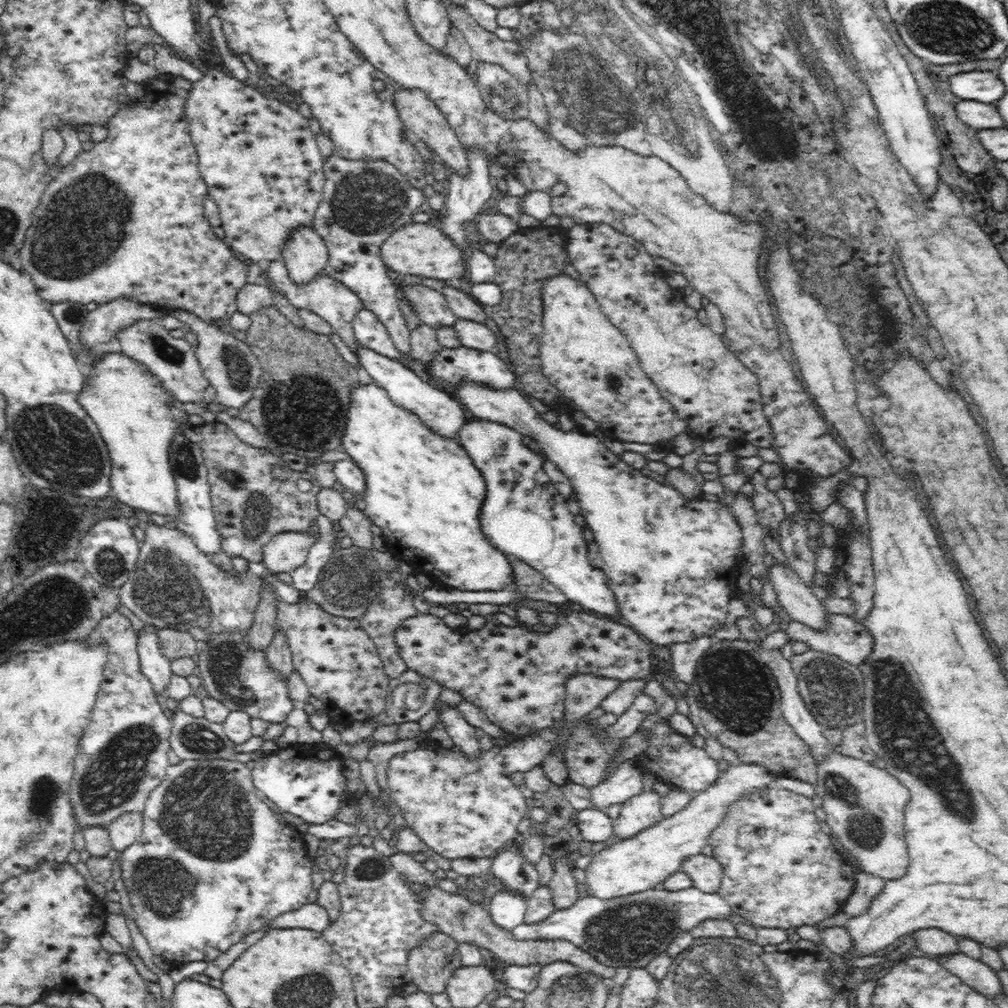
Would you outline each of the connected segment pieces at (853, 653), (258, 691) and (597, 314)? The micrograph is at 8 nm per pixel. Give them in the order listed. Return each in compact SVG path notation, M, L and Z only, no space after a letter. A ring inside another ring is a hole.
M832 613L828 620L828 630L824 632L818 632L807 624L794 620L785 624L784 628L788 637L791 637L794 641L803 642L809 650L836 656L843 662L852 665L862 665L868 659L874 647L873 637L866 631L864 624L854 621L852 617L847 615Z
M237 631L234 639L220 637L216 645L199 648L194 656L196 674L208 696L218 700L230 712L244 712L251 719L258 718L268 723L285 722L296 708L289 696L288 680L278 671L269 669L266 650L254 649L247 636L247 631Z
M565 273L554 274L542 282L540 294L543 301L543 332L539 346L541 370L546 380L567 398L570 406L562 412L581 410L598 427L615 431L617 439L623 442L656 444L672 440L682 430L688 430L686 418L680 417L652 380L646 378L647 373L638 362L627 336L601 312L596 298L580 279Z

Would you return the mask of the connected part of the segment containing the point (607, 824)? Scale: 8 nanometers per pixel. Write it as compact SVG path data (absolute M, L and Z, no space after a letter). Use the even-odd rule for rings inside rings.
M584 809L576 812L575 824L583 840L588 842L604 842L612 836L612 818L606 815L605 810Z

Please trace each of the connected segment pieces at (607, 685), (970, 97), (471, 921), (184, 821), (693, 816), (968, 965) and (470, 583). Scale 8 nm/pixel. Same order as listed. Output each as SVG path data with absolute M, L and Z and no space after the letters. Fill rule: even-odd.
M582 674L570 678L566 682L566 719L574 721L588 715L620 684L618 680Z
M995 71L964 72L950 80L950 91L961 100L994 103L1006 93Z
M431 885L426 892L427 895L423 897L424 906L422 908L424 921L431 922L440 932L452 937L458 943L473 942L481 948L491 950L496 958L508 965L534 964L534 962L550 965L553 962L564 961L576 965L584 975L594 972L605 980L610 980L616 974L615 968L599 963L592 958L592 955L574 946L568 940L518 940L513 935L513 931L504 930L491 920L485 906L476 905L462 895L448 894L435 885Z
M214 758L212 760L180 760L178 764L168 765L166 777L161 780L159 787L152 791L147 798L142 815L142 832L136 842L125 848L118 857L121 878L125 884L132 911L131 917L139 931L147 938L152 952L156 956L163 956L163 960L172 969L179 969L181 965L192 960L214 960L222 952L226 952L232 944L240 942L247 934L264 927L271 919L276 919L284 913L298 910L308 902L308 894L312 892L312 856L306 850L303 834L290 824L282 820L280 814L272 812L260 798L256 798L253 777L246 765L236 760Z
M731 764L728 770L717 778L716 784L700 792L686 808L670 818L661 819L632 838L621 839L620 842L612 843L599 852L593 852L588 866L584 869L584 896L608 900L660 887L660 884L678 871L687 859L700 854L704 844L709 843L711 831L723 822L726 812L740 798L745 798L748 792L754 792L758 788L766 788L776 778L778 776L766 770L764 765Z
M960 951L933 958L940 961L940 964L944 965L944 968L947 968L952 974L959 976L968 986L989 999L994 998L996 994L1003 994L1000 979L996 977L994 969L986 963L970 958Z
M373 381L370 383L353 386L351 388L351 404L347 408L347 423L344 424L343 435L343 451L350 456L350 458L360 467L364 473L364 492L362 492L363 500L366 504L365 514L369 517L371 522L380 526L383 530L383 536L386 544L396 548L406 560L408 564L418 564L424 566L426 572L436 570L434 566L440 564L440 578L438 582L446 584L446 586L464 586L462 590L478 592L478 591L499 591L506 588L511 588L514 584L514 573L512 573L511 558L495 549L489 542L486 542L487 537L484 538L482 528L480 528L480 511L482 510L484 502L484 494L486 493L486 483L484 477L480 473L479 468L472 462L471 456L460 447L460 444L452 438L444 438L441 434L434 432L424 424L423 420L419 419L417 414L414 414L407 408L402 408L392 402L388 393L380 388Z

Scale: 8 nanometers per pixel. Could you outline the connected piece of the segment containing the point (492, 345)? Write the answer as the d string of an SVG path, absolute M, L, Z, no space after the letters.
M456 318L452 328L460 337L461 346L496 352L496 336L485 323Z

